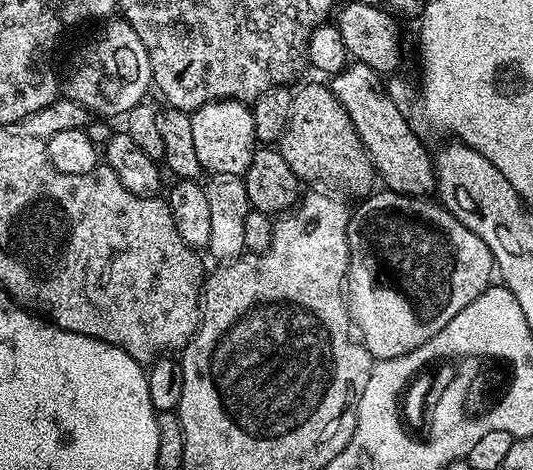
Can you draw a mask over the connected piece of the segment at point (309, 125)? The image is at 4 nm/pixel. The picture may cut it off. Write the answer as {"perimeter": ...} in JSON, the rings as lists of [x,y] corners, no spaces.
{"perimeter":[[[313,82],[310,86],[305,86],[300,91],[294,93],[291,104],[291,116],[285,125],[285,131],[281,133],[279,149],[283,160],[287,160],[287,168],[302,183],[305,182],[334,182],[337,186],[342,186],[349,194],[361,194],[365,196],[374,189],[375,171],[373,161],[369,158],[369,153],[365,151],[365,145],[359,140],[355,128],[351,124],[351,116],[343,108],[343,104],[333,95],[332,89],[328,85],[320,86]]]}

